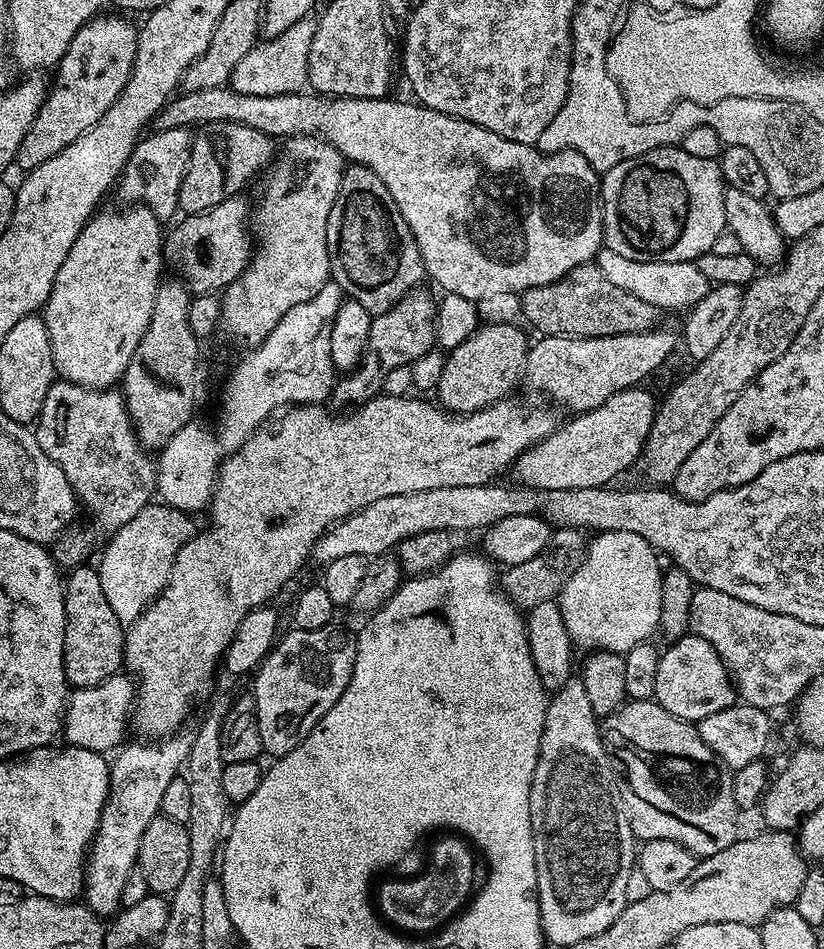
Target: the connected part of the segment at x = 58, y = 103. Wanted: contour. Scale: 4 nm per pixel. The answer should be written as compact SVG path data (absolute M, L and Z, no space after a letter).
M97 14L81 26L78 34L74 34L74 42L70 42L66 54L56 65L56 85L53 83L49 87L42 110L38 110L16 151L14 164L17 169L33 172L42 162L54 158L54 154L62 154L62 150L66 150L74 138L82 138L82 134L114 106L118 94L122 94L134 66L138 28L120 16L104 15Z

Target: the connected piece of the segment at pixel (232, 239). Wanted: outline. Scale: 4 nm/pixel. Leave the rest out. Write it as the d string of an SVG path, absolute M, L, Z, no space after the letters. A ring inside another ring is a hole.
M239 195L218 202L205 212L188 214L166 236L166 256L176 263L179 275L192 294L216 294L233 284L244 273L254 251L250 235L250 204Z

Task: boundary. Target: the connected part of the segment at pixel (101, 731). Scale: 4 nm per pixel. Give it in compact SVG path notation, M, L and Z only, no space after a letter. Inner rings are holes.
M117 674L106 678L106 682L98 682L98 686L77 688L64 706L63 739L68 739L65 741L74 748L111 753L125 743L124 731L129 731L133 707L134 684L127 675Z

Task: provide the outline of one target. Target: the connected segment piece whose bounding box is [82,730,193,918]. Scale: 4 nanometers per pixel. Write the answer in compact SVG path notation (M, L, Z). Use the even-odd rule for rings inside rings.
M181 730L163 737L159 742L129 743L111 757L108 797L84 866L82 896L87 907L97 916L111 917L120 908L126 874L137 867L142 834L151 820L160 815L162 793L165 792L166 785L177 780L184 765L188 763L192 738L191 731Z

